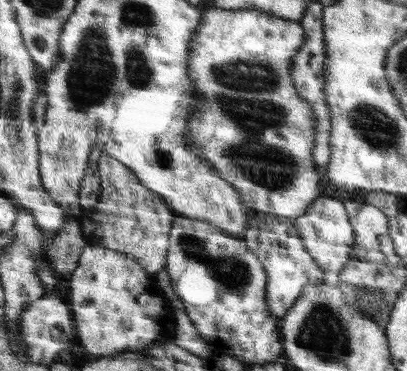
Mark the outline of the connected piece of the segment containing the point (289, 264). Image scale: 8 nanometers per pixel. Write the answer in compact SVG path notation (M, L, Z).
M249 209L247 215L250 225L240 238L243 238L247 247L258 255L259 261L265 266L268 278L267 305L273 317L281 321L291 306L294 306L298 298L302 296L307 284L317 284L317 282L328 281L329 278L323 274L323 268L314 261L314 257L303 246L293 217L275 217L274 214L252 209Z

